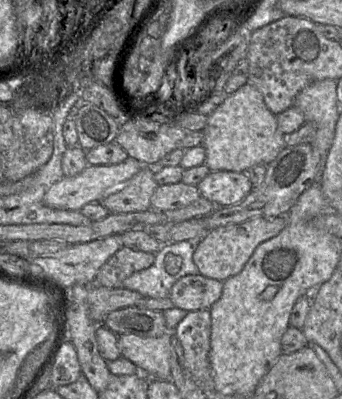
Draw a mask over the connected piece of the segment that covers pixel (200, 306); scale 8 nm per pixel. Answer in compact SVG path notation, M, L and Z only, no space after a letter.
M200 274L180 278L171 288L174 307L190 311L206 310L220 299L223 282Z

